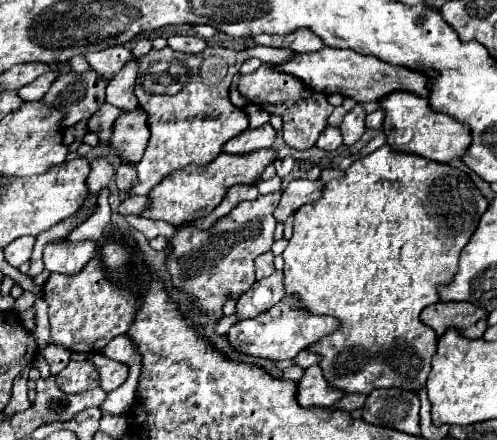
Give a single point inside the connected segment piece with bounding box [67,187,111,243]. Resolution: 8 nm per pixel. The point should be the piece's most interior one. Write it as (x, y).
(94, 228)

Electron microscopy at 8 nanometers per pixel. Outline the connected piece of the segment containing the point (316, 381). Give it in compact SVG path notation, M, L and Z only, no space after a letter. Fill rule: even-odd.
M318 365L308 367L296 383L296 401L302 407L330 407L330 403L342 395L342 391L328 391L328 383L324 383Z

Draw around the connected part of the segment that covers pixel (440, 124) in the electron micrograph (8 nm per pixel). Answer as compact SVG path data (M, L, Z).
M394 91L392 95L386 95L384 101L380 101L380 107L384 111L384 135L388 145L394 151L412 153L426 157L430 161L448 163L450 159L460 159L462 153L470 145L470 131L466 125L458 123L450 115L434 113L428 107L428 101L418 95L408 95L404 91Z

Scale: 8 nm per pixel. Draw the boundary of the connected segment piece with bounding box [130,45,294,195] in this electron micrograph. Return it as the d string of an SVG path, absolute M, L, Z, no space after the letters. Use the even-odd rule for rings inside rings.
M214 45L210 47L210 81L206 81L206 75L202 71L192 71L192 67L198 69L198 63L188 61L188 57L196 55L176 53L170 47L164 47L160 49L162 65L156 65L158 61L150 59L152 53L156 53L156 49L138 57L138 77L134 93L148 117L150 141L144 159L136 165L138 177L130 189L130 195L148 195L150 189L158 185L168 173L186 167L190 163L206 165L212 159L216 159L222 151L222 145L228 139L248 129L246 113L230 103L232 77L238 73L240 65L250 57L262 57L264 63L280 63L286 57L294 55L294 51L288 49L270 49L262 45L244 51ZM176 57L180 57L180 67L176 67Z

